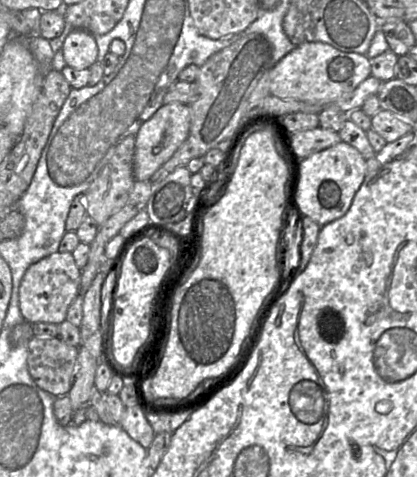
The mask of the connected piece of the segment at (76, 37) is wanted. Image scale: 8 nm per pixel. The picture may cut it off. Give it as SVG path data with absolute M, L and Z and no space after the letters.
M72 29L60 50L65 64L74 69L89 69L97 60L96 39L83 29Z

